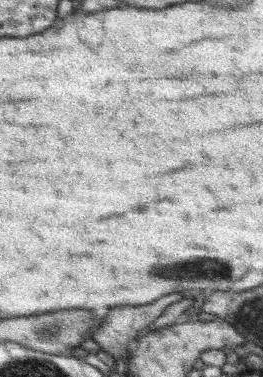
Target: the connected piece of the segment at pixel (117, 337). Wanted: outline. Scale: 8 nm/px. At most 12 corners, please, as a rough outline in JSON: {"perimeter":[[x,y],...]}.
{"perimeter":[[171,293],[149,304],[113,306],[91,339],[115,360],[168,306],[185,294]]}

